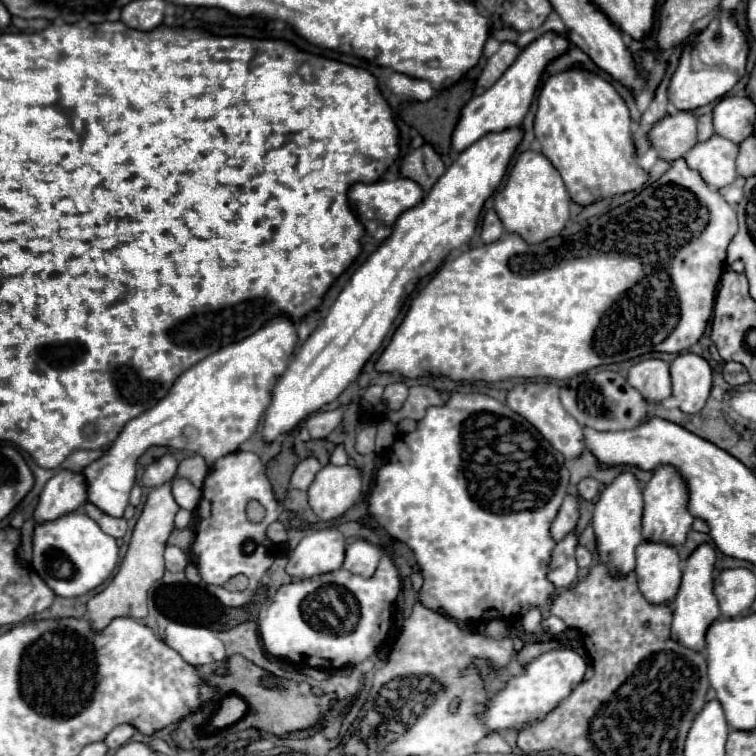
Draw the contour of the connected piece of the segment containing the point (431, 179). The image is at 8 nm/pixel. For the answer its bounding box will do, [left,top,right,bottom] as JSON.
[401,144,445,192]

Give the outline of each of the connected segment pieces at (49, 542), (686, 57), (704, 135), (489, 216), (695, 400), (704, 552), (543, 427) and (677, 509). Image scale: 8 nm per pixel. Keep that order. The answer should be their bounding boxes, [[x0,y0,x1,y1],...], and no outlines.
[[33,512,119,598],[669,10,749,110],[697,114,715,142],[481,210,503,244],[671,352,713,414],[671,544,719,650],[507,382,585,460],[643,464,693,546]]

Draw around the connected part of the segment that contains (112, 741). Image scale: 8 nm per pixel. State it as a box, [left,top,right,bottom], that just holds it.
[105,724,135,750]

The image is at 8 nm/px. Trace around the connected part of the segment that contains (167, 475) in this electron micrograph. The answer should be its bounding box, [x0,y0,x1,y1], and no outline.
[143,454,179,486]

